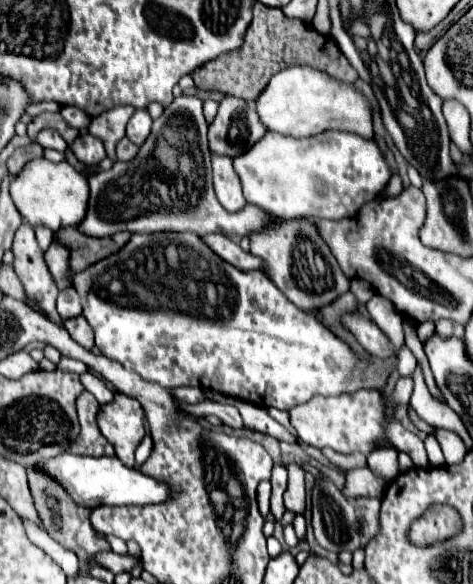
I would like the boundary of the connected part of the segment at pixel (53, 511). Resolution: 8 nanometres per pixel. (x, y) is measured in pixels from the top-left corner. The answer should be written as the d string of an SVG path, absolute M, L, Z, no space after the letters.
M27 466L27 478L29 478L29 486L31 486L31 494L35 498L35 510L39 510L39 518L41 518L41 528L55 540L59 542L63 548L75 552L81 560L81 566L87 568L87 562L93 554L101 552L101 550L111 550L109 542L105 540L105 536L101 536L99 532L93 530L89 514L91 510L87 510L85 506L79 506L65 490L63 486L59 486L59 482L55 484L53 478L47 478L47 474L43 474L43 470L35 470L33 466Z

